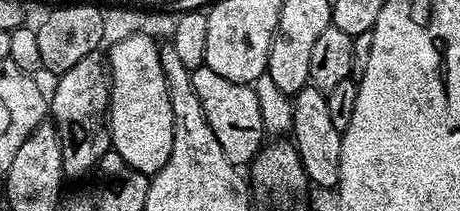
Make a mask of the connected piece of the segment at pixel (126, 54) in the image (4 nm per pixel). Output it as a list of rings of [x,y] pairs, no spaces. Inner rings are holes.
[[[134,33],[121,42],[114,43],[107,50],[106,69],[110,74],[110,100],[106,120],[110,130],[110,145],[130,167],[149,175],[157,173],[170,159],[170,147],[174,143],[174,115],[170,111],[170,95],[166,91],[166,79],[162,75],[160,48],[153,38]]]

